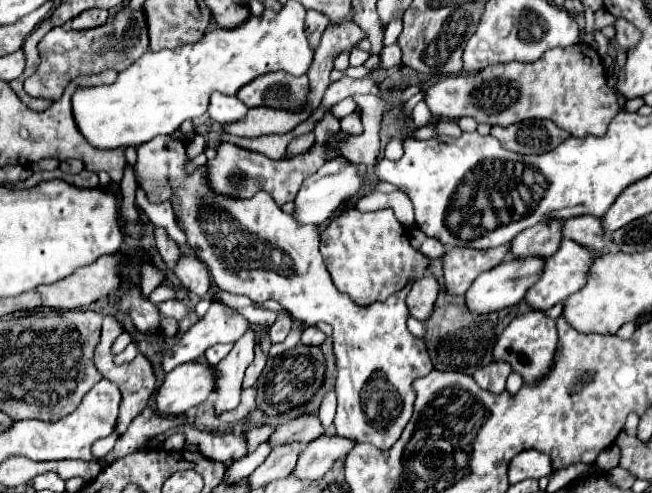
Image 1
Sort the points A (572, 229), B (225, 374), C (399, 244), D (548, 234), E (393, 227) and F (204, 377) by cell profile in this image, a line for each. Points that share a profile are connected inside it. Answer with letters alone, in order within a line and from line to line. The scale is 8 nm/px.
A
B
C E
D
F

